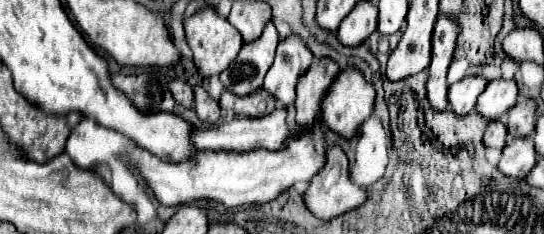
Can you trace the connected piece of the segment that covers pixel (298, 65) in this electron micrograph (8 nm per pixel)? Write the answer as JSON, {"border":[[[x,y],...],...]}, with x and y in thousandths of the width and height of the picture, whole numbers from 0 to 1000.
{"border":[[[531,154],[509,197],[509,239],[487,325],[483,385],[491,385],[513,453],[539,453],[542,368],[550,333],[568,299],[572,265],[575,239],[557,171],[542,171],[542,154]]]}

